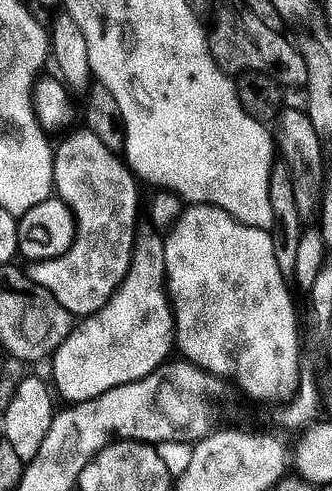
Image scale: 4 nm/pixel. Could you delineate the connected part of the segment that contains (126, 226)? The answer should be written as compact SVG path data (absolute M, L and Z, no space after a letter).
M79 127L66 134L54 150L52 186L56 196L70 207L75 219L74 243L61 257L28 266L28 276L35 284L52 293L77 319L89 317L104 308L126 279L134 253L139 210L138 179L130 167L116 153L102 144L101 139L86 127Z

